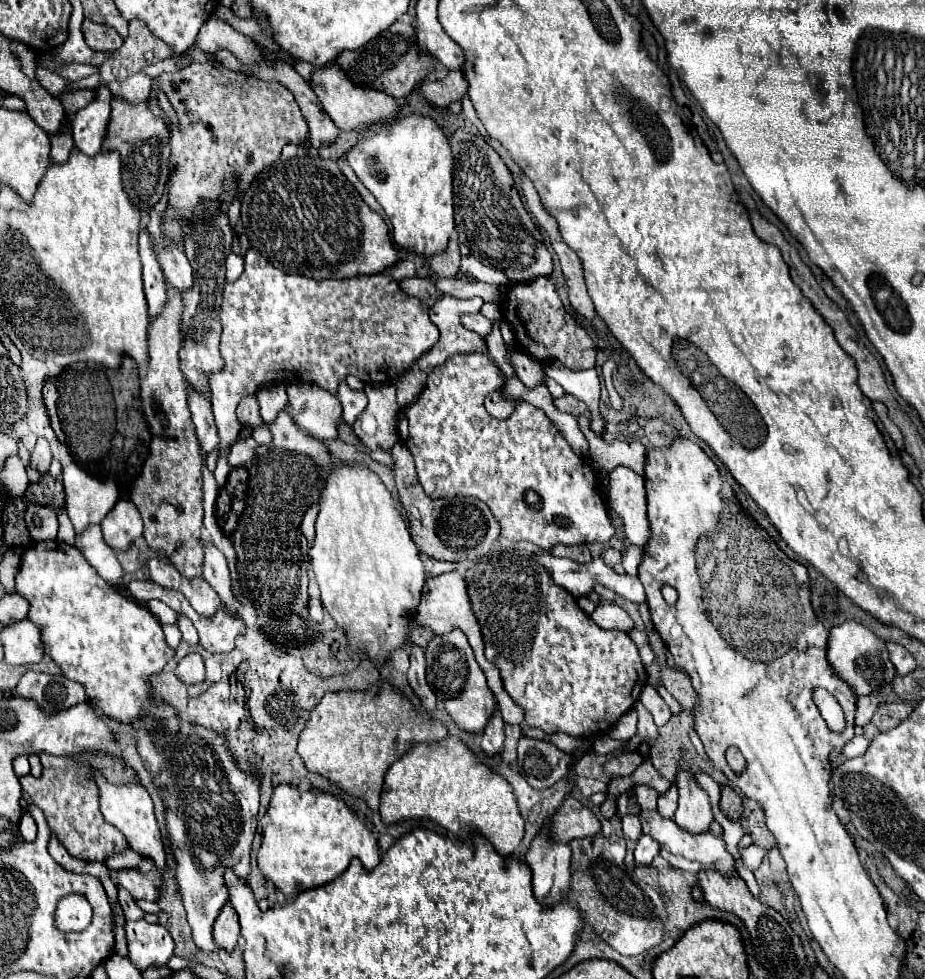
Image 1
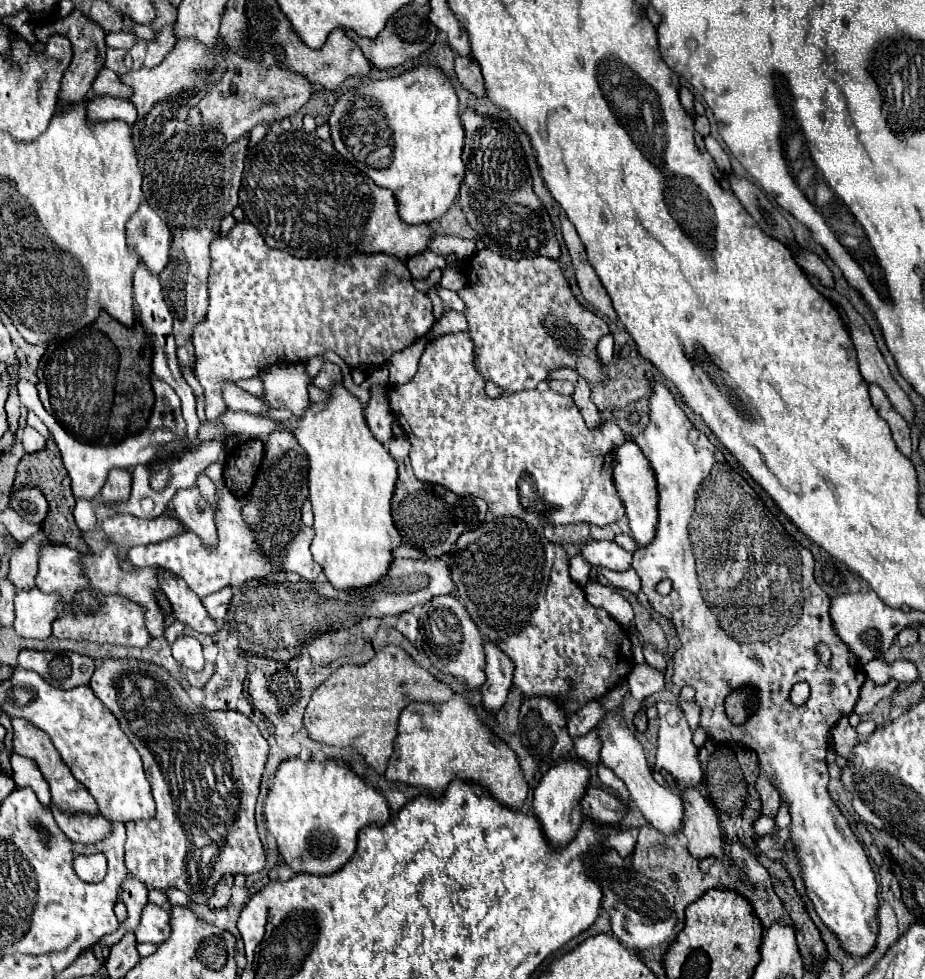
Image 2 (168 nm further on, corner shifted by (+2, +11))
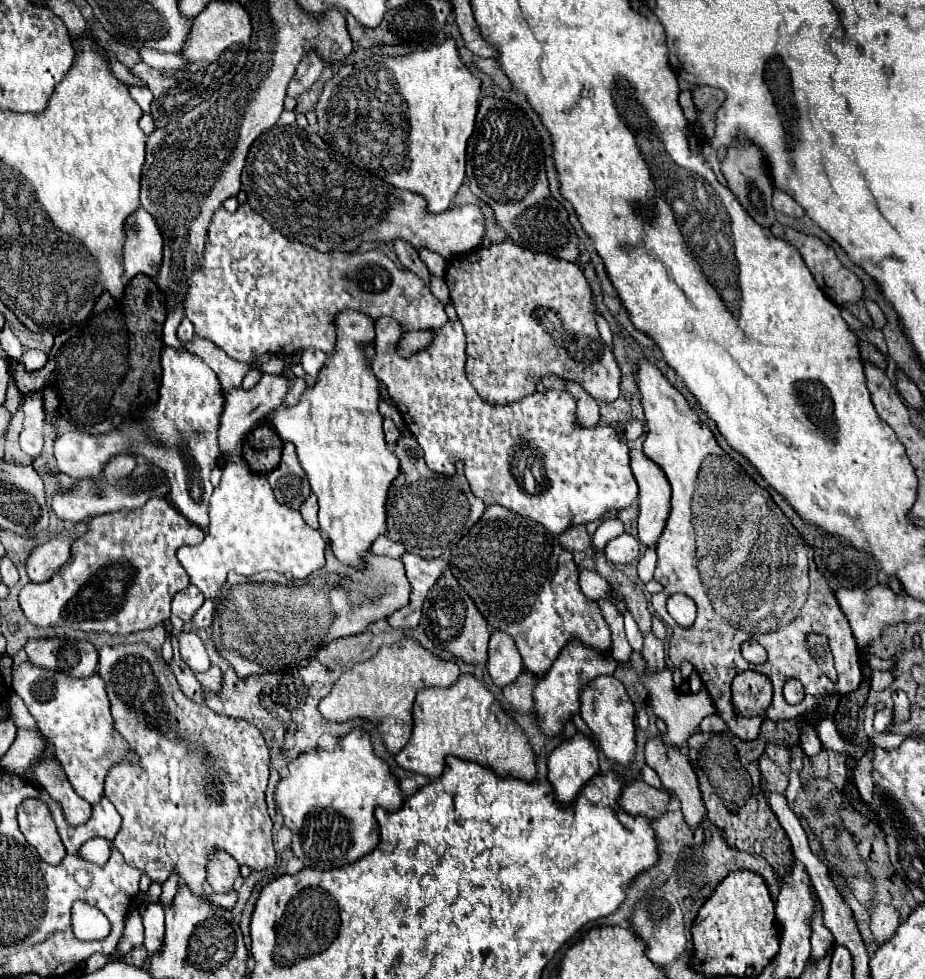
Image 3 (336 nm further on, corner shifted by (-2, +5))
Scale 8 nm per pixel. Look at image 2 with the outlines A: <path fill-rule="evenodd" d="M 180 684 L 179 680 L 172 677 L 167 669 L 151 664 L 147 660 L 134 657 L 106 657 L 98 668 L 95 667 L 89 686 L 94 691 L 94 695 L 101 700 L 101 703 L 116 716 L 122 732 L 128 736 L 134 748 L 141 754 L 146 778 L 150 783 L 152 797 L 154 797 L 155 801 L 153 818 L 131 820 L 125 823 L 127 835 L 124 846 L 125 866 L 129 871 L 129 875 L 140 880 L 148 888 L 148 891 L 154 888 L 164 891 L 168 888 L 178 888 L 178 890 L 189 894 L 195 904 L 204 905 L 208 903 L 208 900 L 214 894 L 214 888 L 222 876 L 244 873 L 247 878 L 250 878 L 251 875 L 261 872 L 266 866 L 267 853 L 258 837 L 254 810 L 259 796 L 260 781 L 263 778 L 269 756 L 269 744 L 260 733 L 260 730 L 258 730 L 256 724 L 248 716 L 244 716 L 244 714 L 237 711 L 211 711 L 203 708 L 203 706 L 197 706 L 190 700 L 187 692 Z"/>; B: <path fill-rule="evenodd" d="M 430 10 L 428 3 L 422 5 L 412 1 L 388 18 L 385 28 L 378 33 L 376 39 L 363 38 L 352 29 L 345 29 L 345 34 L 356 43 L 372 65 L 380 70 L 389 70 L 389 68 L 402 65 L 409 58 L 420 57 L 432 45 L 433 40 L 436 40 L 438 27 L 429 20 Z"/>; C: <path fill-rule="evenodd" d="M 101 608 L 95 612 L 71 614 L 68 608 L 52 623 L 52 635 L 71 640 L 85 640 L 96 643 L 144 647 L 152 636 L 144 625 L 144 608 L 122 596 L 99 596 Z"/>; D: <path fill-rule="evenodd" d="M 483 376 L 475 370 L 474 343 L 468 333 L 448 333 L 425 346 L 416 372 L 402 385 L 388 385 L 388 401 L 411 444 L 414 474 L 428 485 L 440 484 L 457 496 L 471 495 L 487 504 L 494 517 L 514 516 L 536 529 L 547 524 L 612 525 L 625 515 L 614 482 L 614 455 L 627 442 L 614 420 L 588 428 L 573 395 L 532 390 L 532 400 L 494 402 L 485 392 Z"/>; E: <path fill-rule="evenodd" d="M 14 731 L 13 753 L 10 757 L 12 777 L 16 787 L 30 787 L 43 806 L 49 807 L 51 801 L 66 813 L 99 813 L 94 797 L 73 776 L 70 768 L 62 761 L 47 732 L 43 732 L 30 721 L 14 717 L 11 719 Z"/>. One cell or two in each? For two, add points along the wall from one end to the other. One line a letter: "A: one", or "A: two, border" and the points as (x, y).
A: one
B: one
C: one
D: one
E: two, border (13, 753), (29, 757), (36, 764), (41, 776), (48, 785), (51, 800)

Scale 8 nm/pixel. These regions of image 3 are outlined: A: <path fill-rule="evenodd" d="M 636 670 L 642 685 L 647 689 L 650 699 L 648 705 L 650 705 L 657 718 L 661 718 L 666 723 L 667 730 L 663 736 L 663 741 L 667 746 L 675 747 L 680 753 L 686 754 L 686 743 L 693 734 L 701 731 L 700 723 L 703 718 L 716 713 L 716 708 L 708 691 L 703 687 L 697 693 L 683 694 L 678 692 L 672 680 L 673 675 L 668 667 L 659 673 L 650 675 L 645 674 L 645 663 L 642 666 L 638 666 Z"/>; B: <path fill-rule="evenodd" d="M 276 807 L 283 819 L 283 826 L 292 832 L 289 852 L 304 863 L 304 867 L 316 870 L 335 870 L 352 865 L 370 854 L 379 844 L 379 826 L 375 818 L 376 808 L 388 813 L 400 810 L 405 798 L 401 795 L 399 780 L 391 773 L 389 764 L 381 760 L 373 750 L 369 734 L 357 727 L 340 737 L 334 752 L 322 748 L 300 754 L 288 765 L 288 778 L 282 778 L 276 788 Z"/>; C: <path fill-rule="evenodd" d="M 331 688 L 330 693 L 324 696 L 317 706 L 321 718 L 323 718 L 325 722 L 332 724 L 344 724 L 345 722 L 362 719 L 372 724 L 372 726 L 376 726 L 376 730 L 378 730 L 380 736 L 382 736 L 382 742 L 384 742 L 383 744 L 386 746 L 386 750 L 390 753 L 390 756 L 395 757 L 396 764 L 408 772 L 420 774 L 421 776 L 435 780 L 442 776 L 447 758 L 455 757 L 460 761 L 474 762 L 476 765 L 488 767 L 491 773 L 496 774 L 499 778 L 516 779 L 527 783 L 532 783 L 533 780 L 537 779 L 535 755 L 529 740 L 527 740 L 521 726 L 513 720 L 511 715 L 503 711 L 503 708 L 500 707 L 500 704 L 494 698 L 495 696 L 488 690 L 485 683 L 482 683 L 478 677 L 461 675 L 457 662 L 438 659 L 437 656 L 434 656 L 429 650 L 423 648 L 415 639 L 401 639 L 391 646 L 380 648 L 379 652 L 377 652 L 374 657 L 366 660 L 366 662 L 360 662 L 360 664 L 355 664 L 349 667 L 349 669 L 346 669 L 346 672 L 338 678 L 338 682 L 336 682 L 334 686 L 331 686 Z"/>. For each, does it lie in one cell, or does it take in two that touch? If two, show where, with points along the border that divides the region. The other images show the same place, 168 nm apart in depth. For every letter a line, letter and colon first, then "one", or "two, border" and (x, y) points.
A: one
B: one
C: two, border (461, 675), (448, 687), (430, 686), (415, 696), (411, 707), (410, 734), (395, 756)

